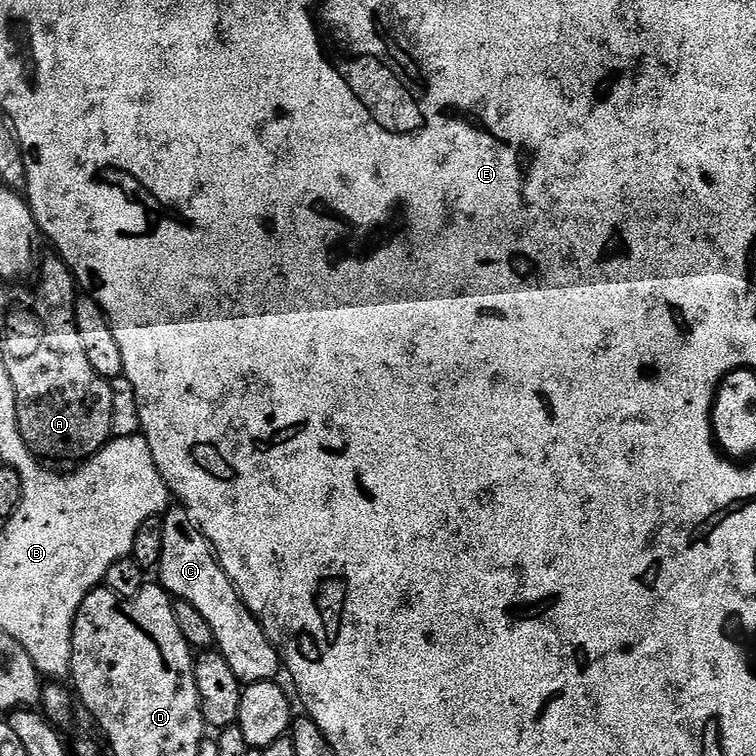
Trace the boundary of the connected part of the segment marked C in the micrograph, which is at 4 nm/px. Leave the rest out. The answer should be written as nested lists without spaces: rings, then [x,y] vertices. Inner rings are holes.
[[[182,506],[169,507],[163,513],[162,558],[158,569],[158,583],[169,596],[185,600],[210,622],[214,630],[216,648],[230,662],[230,670],[247,686],[276,680],[282,672],[280,653],[268,641],[268,635],[254,618],[254,614],[236,593],[232,580],[224,573],[224,568],[212,550],[212,543],[200,532],[200,527],[192,521],[191,514]]]

